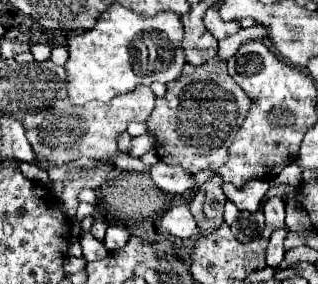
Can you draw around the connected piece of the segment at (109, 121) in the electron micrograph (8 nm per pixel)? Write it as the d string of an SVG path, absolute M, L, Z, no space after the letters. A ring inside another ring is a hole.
M138 86L136 90L116 96L114 100L110 100L106 104L88 102L84 106L76 106L68 98L64 98L58 104L54 104L52 108L26 116L24 130L26 130L32 150L38 156L48 158L50 164L54 164L54 166L68 164L68 162L74 162L74 160L86 156L86 158L94 158L94 160L112 158L116 162L116 166L126 172L144 172L146 166L142 164L142 160L134 160L116 148L116 138L120 132L126 130L126 126L130 122L134 122L134 120L146 122L154 108L154 100L156 100L156 96L148 86Z

